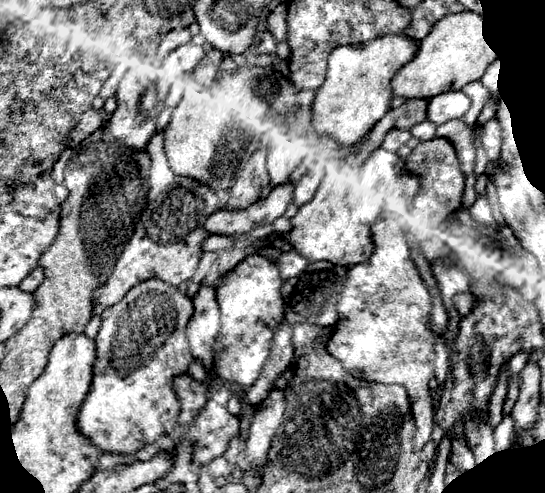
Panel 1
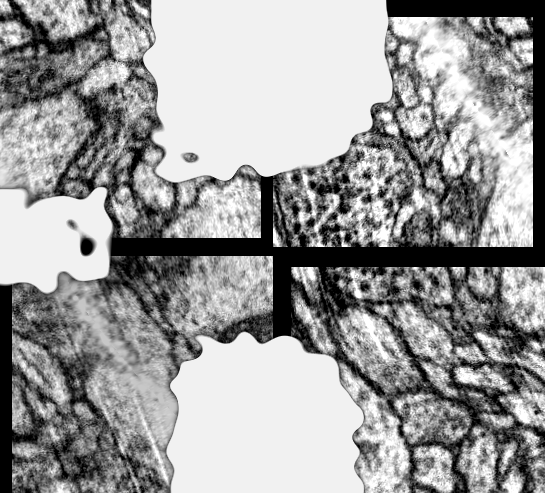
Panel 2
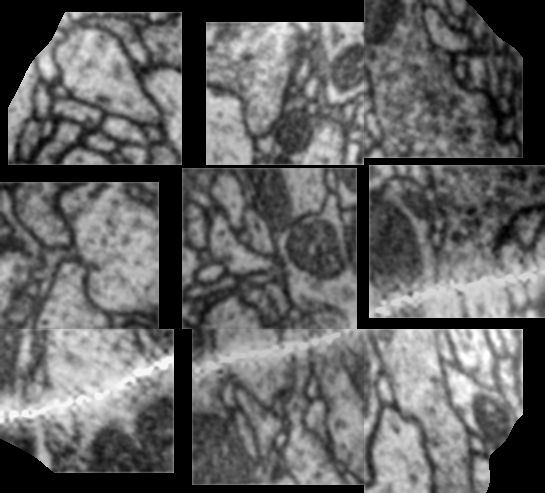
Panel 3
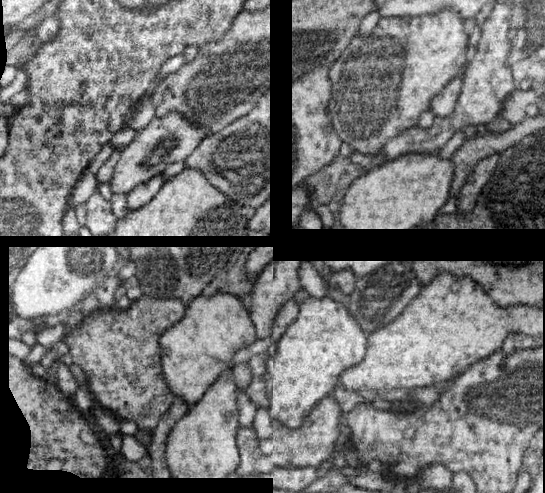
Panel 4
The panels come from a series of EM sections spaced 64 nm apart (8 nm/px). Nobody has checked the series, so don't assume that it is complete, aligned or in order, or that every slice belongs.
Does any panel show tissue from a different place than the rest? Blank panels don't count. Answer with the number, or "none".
2

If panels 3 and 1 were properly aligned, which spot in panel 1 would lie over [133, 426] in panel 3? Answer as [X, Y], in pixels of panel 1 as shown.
[367, 421]

